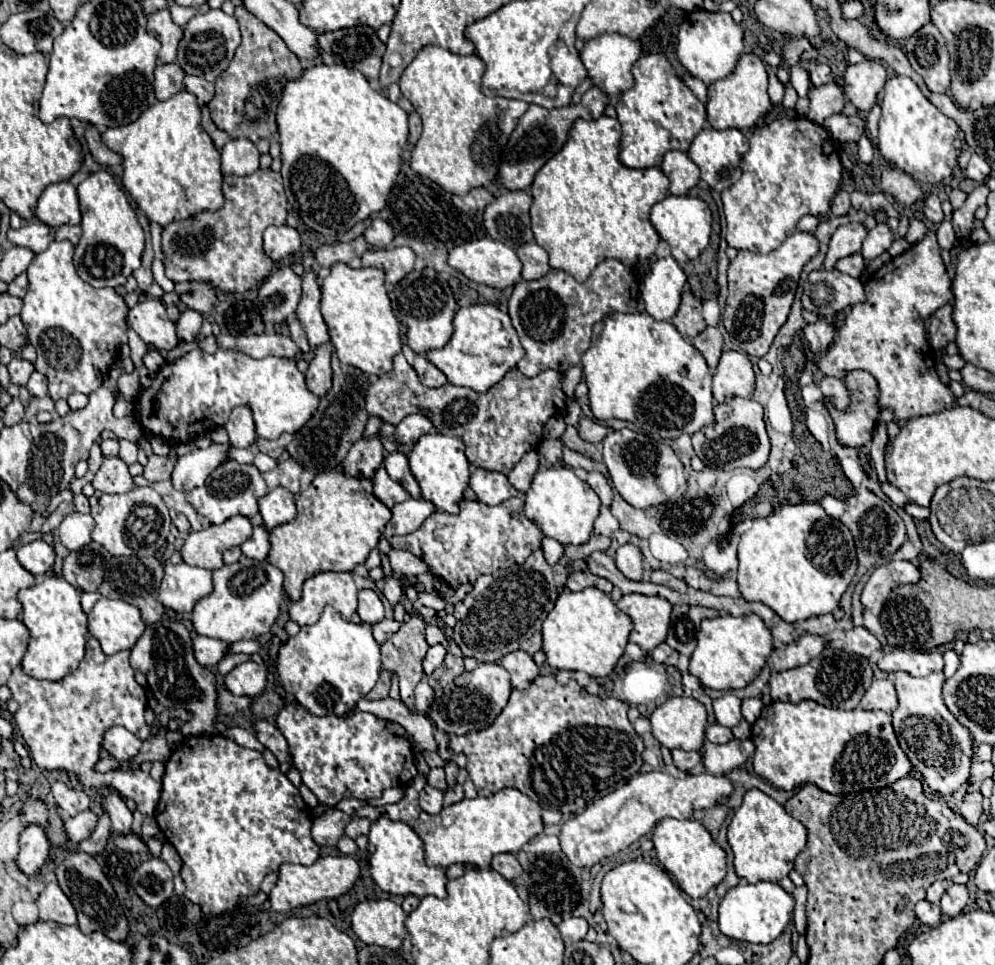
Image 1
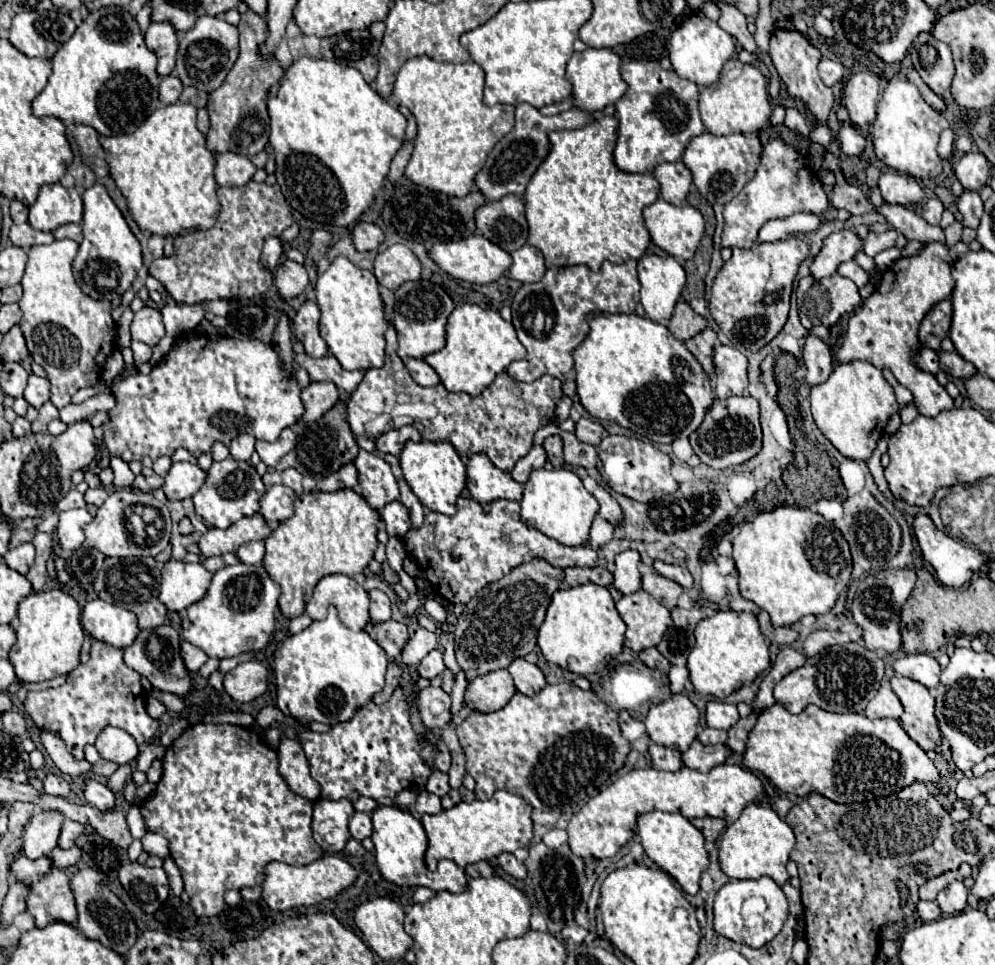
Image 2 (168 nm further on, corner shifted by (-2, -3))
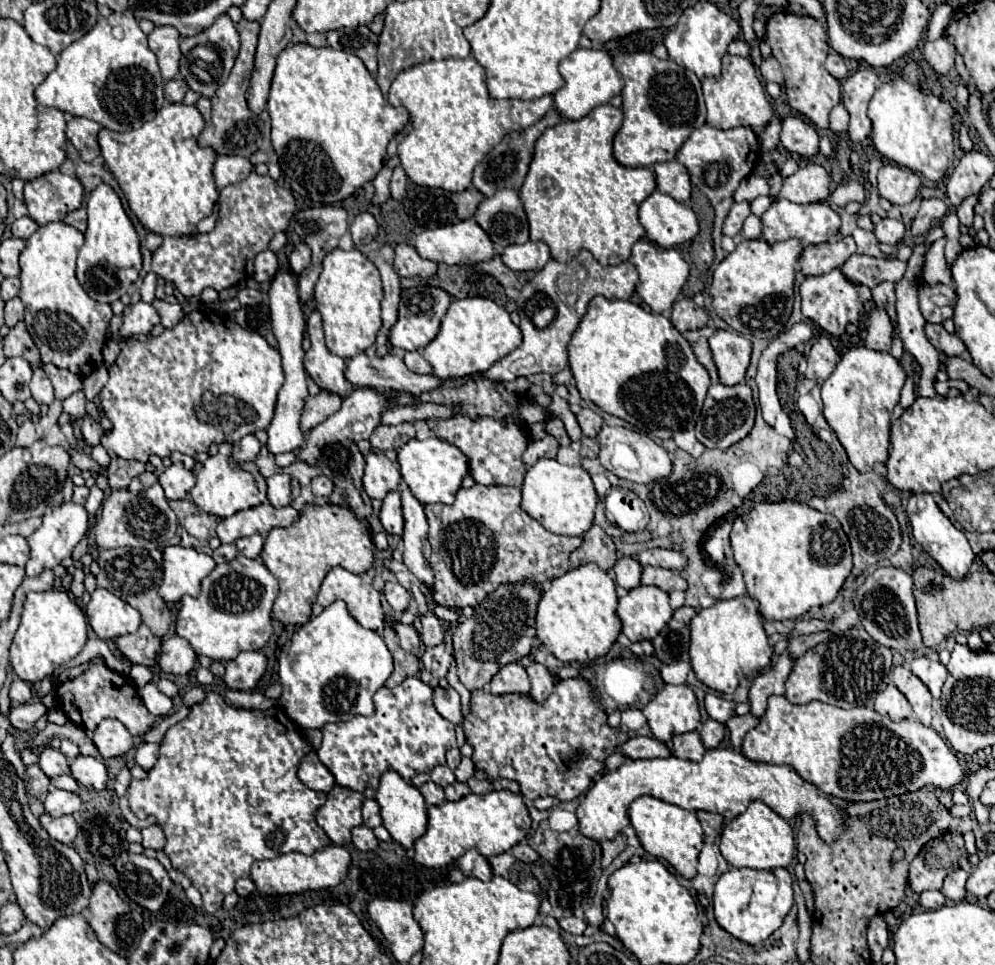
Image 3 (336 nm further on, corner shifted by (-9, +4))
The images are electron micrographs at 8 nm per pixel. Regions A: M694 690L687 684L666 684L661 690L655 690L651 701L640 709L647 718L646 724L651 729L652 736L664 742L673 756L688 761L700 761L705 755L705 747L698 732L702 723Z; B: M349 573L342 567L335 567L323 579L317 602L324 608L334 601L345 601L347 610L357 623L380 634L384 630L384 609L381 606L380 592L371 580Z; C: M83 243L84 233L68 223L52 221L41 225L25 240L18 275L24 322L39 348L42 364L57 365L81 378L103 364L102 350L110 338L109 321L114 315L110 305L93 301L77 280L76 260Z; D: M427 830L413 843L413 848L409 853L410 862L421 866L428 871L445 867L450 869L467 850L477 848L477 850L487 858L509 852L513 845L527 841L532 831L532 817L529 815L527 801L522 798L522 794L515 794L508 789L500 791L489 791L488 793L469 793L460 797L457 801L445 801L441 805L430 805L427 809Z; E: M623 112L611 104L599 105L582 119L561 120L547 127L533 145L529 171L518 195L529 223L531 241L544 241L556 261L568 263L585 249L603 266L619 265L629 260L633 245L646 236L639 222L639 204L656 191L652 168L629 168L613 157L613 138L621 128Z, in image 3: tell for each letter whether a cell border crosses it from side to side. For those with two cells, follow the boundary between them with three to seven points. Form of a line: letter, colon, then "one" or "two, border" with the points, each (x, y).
A: two, border (697, 730), (681, 732), (665, 743)
B: one
C: one
D: one
E: one

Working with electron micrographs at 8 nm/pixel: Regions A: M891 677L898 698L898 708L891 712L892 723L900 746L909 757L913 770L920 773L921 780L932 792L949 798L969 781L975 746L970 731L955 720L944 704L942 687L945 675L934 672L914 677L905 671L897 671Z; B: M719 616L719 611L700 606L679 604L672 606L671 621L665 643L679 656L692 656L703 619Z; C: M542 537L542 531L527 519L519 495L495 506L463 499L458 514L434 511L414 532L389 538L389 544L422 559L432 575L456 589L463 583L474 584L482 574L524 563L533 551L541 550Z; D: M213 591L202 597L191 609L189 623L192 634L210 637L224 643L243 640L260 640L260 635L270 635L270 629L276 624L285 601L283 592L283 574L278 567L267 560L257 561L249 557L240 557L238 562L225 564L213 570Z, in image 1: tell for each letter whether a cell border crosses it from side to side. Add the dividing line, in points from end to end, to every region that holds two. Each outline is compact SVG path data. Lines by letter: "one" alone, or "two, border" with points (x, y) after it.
A: one
B: one
C: one
D: one

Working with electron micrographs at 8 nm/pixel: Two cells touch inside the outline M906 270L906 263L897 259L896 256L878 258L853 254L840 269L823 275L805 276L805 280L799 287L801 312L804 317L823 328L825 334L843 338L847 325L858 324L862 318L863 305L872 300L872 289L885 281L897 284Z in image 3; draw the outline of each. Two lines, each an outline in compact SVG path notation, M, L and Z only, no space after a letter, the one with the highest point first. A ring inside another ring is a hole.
M853 254L845 261L840 270L851 283L864 285L872 290L885 281L897 284L903 278L907 265L896 256L878 258Z
M840 269L823 275L805 276L800 286L801 312L829 336L845 337L847 325L858 324L864 314L863 305L872 300L872 290L851 283Z

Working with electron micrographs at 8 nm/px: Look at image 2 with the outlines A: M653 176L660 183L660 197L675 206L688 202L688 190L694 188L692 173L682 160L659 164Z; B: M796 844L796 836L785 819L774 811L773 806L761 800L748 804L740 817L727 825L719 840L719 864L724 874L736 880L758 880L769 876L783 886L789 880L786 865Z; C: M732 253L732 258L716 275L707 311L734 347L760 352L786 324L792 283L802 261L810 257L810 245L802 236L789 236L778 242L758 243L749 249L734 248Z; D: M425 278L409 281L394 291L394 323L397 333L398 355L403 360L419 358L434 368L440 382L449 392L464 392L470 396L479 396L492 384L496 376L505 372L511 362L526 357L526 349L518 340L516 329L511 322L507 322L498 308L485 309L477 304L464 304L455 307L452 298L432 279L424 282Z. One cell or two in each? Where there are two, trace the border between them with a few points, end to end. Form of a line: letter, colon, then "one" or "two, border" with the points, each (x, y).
A: one
B: one
C: one
D: two, border (455, 307), (447, 317), (445, 344), (422, 358)

